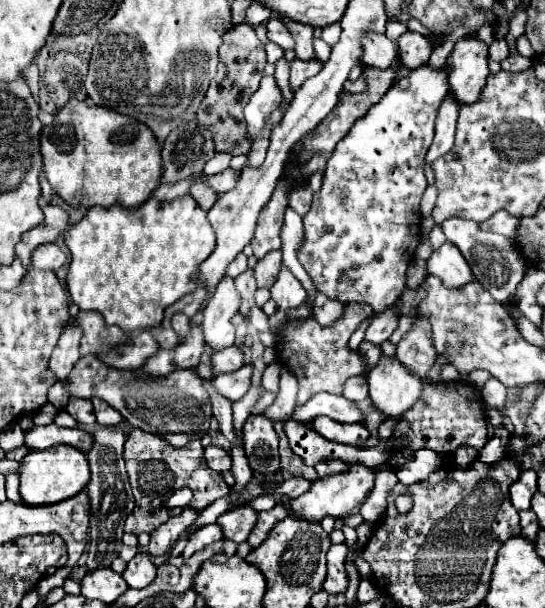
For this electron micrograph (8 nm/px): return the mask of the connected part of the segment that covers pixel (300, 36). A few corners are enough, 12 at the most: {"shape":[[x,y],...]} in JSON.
{"shape":[[289,17],[281,21],[295,39],[295,53],[303,61],[315,57],[311,25]]}

